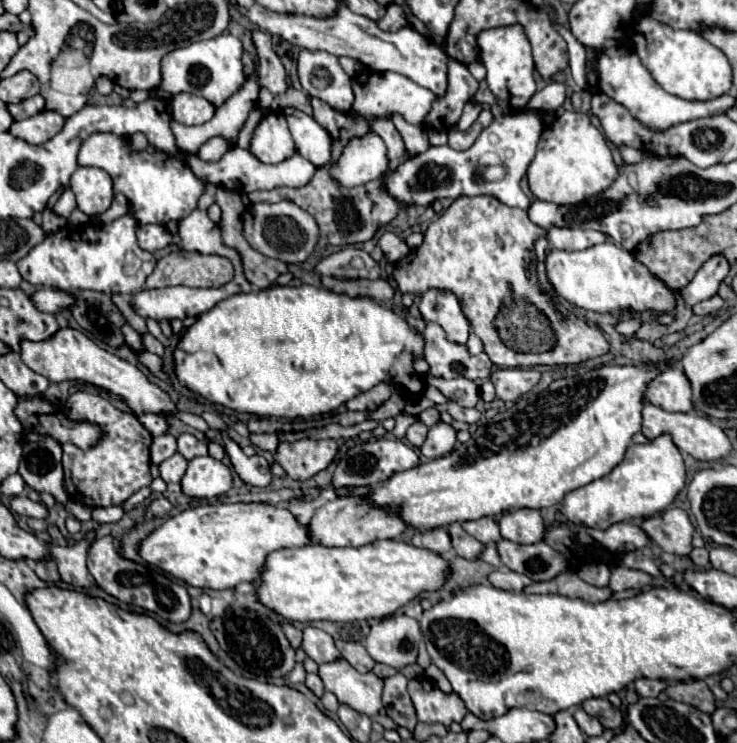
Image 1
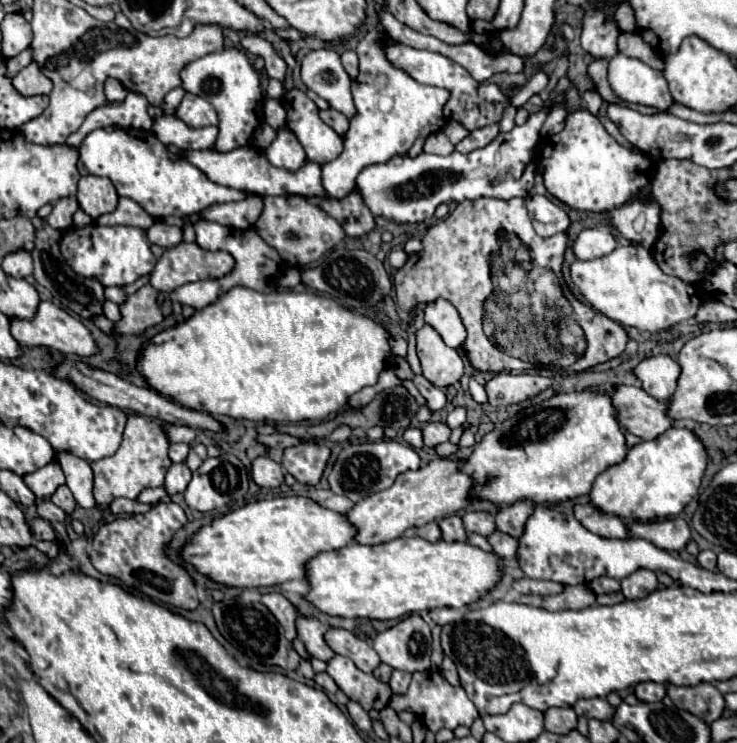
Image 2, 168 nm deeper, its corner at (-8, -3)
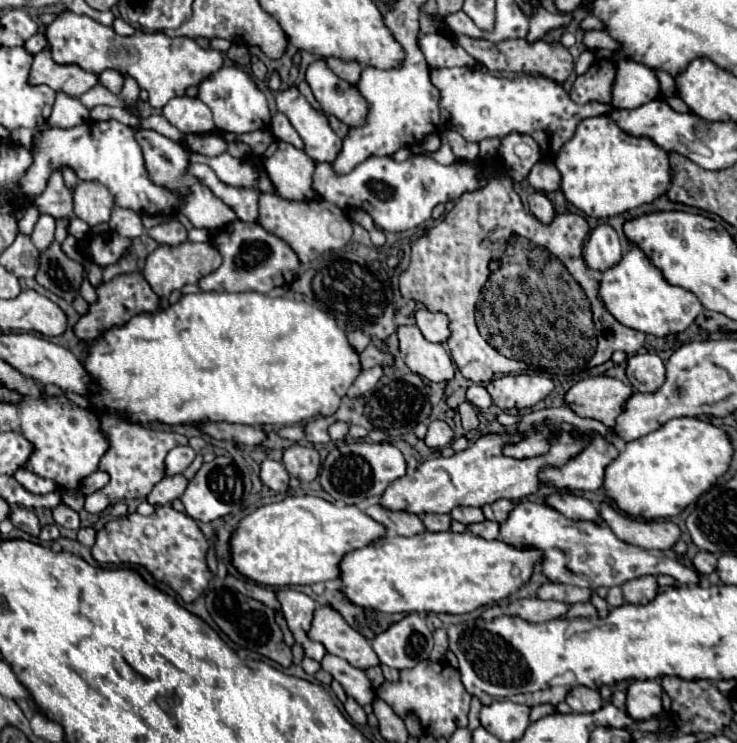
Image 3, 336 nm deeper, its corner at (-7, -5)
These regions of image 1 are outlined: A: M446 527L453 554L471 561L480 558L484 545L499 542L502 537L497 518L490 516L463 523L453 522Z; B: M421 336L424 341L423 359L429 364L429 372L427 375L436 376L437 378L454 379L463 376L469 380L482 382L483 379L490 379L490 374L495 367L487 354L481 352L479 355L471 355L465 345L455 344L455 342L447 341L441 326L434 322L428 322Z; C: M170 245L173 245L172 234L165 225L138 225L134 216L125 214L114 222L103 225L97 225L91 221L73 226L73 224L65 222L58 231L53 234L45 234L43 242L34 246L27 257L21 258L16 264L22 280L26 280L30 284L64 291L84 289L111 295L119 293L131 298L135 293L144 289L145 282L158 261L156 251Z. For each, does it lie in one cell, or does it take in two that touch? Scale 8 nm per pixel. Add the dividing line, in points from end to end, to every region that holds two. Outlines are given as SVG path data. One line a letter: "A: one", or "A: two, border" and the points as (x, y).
A: two, border (462, 523), (461, 526), (472, 537), (475, 537), (484, 544)
B: one
C: two, border (138, 225), (135, 231), (136, 241), (141, 247), (154, 254)

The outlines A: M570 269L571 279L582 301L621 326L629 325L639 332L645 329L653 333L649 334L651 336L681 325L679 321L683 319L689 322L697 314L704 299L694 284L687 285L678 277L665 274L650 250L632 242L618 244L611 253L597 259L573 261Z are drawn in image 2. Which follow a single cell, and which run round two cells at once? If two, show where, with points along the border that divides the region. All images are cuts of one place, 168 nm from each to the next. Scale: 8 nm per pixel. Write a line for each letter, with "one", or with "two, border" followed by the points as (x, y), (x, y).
A: one

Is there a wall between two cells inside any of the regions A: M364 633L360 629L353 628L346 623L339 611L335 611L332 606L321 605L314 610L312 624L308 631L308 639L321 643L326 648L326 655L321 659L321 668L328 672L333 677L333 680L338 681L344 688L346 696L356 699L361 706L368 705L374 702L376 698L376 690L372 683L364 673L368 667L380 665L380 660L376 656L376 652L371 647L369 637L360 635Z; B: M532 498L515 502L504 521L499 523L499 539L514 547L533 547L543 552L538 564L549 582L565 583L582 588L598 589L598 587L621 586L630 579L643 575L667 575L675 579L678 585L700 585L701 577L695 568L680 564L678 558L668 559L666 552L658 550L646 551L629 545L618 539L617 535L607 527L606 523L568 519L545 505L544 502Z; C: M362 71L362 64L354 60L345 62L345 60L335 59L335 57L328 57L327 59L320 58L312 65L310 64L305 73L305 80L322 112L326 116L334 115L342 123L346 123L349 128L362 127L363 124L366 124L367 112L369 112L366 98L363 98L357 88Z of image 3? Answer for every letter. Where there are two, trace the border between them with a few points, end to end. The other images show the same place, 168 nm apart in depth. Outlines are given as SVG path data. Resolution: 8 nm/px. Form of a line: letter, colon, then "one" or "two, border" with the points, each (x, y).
A: two, border (327, 653), (340, 656), (353, 666), (363, 670)
B: one
C: two, border (325, 59), (325, 64), (337, 76), (356, 86)

